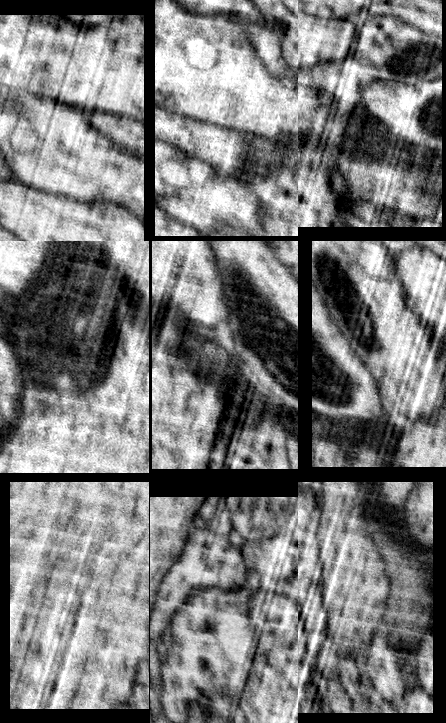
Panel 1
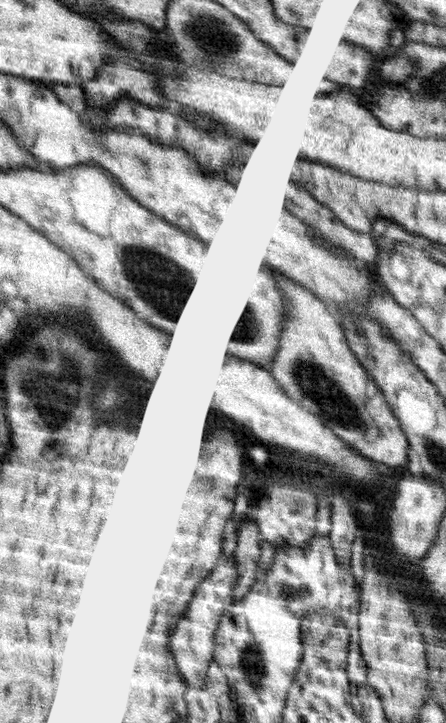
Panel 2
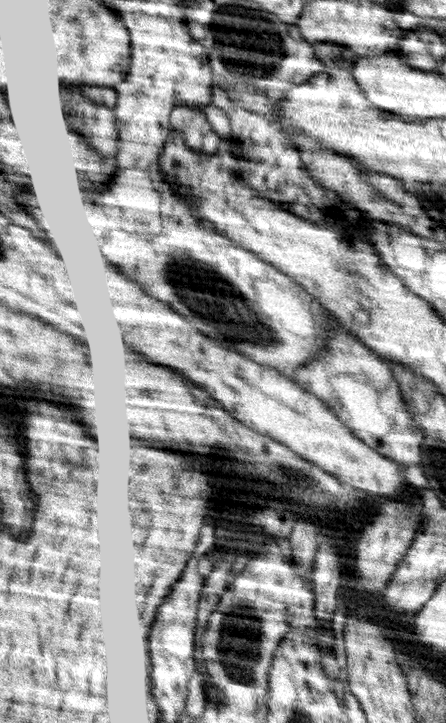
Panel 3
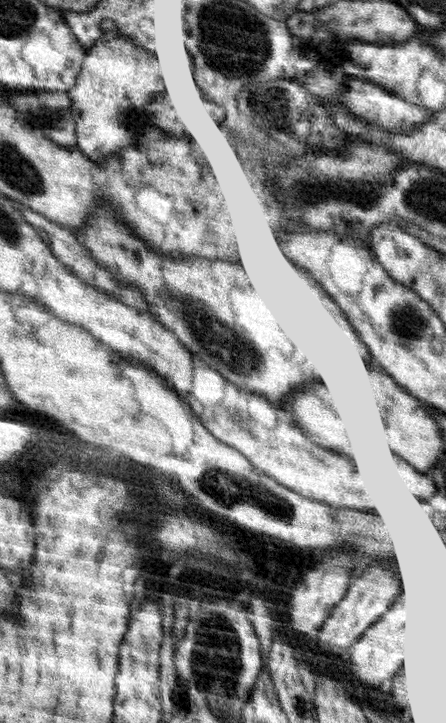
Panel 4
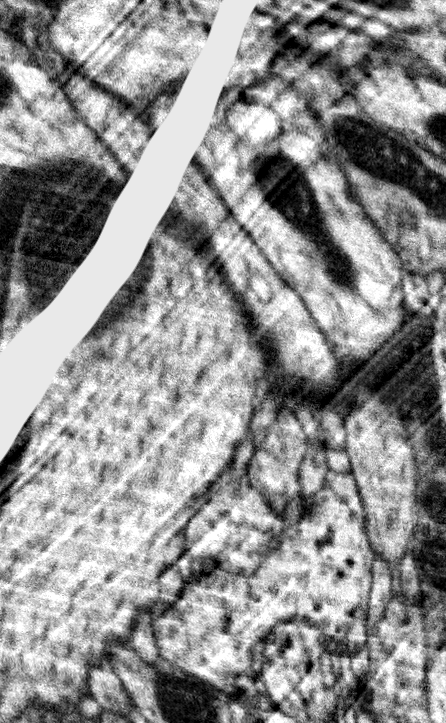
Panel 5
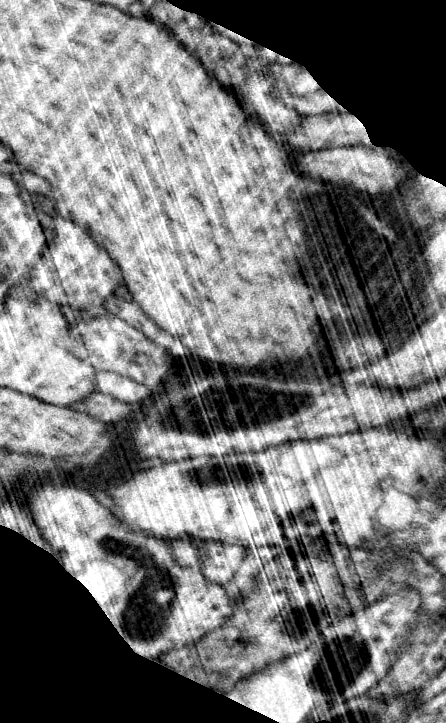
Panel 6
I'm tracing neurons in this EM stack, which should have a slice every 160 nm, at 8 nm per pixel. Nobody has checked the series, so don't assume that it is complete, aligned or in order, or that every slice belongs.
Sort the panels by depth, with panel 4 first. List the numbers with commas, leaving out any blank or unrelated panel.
4, 3, 2, 1, 6, 5

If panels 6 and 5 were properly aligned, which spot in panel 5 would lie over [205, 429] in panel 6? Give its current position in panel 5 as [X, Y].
[312, 361]

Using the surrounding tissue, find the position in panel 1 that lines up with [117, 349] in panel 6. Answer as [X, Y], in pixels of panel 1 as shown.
[261, 449]

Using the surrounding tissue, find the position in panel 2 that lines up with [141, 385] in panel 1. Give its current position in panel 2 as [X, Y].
[119, 386]

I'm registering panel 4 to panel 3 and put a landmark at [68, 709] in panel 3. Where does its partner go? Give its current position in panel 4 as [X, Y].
[71, 712]

